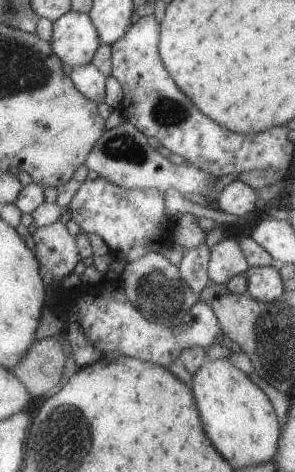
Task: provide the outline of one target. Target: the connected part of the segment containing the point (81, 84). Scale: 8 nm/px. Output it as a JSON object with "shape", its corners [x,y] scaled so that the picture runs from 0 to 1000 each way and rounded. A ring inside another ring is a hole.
{"shape":[[[322,138],[254,140],[237,157],[254,184],[295,208],[349,218],[359,203],[363,161],[349,159]]]}

